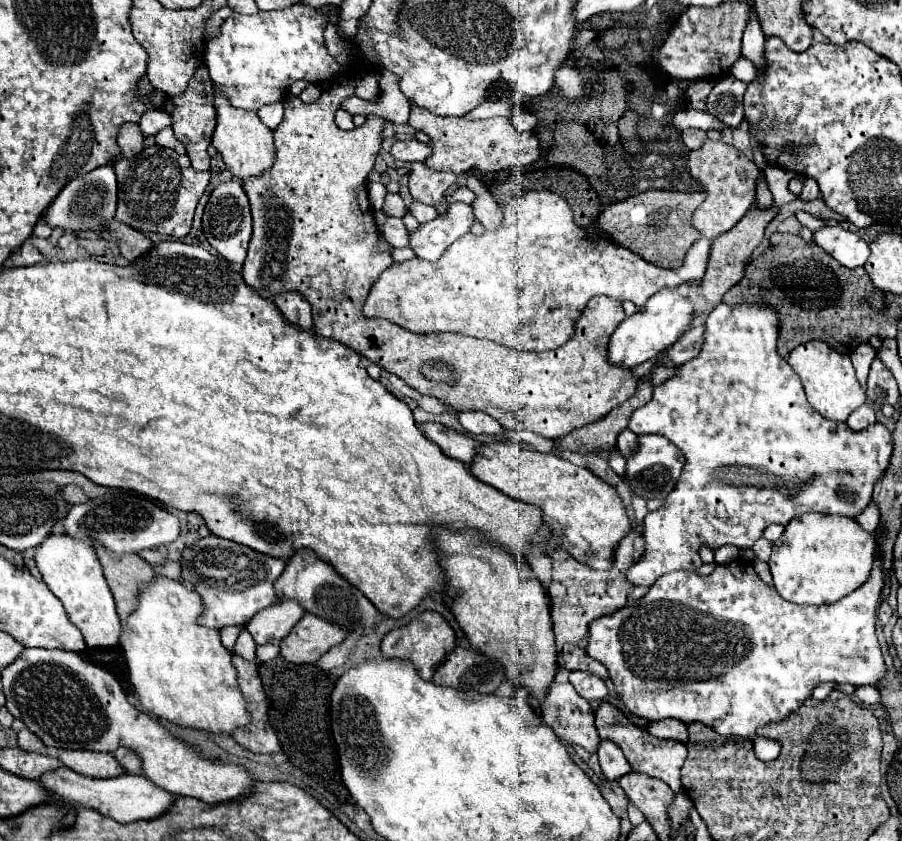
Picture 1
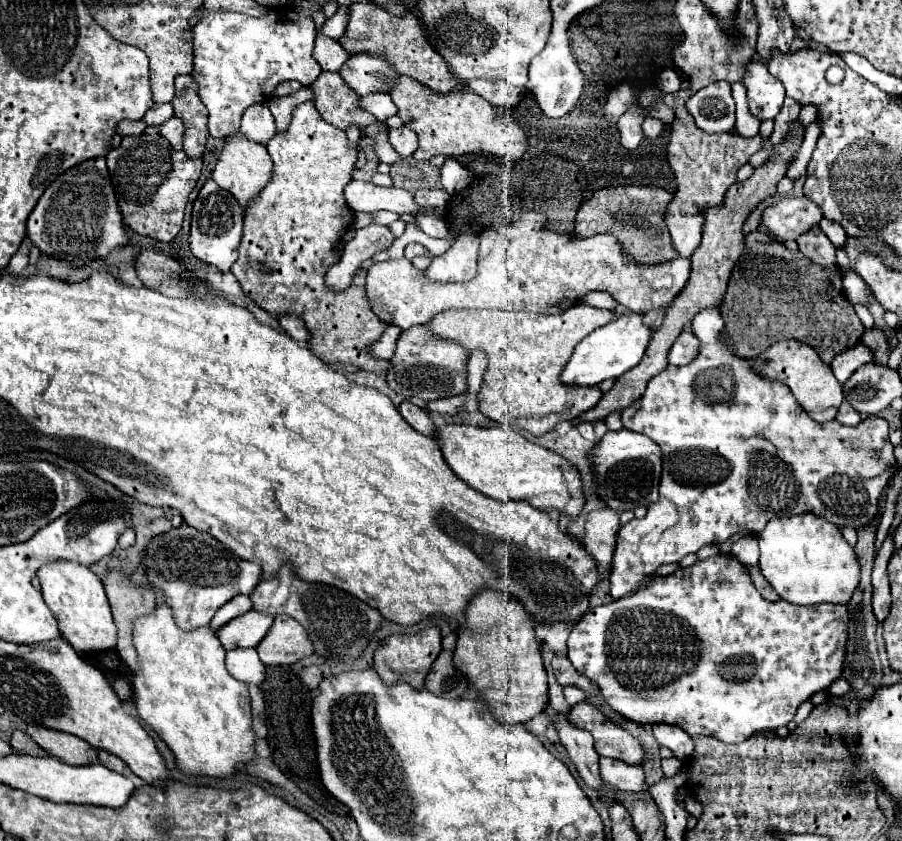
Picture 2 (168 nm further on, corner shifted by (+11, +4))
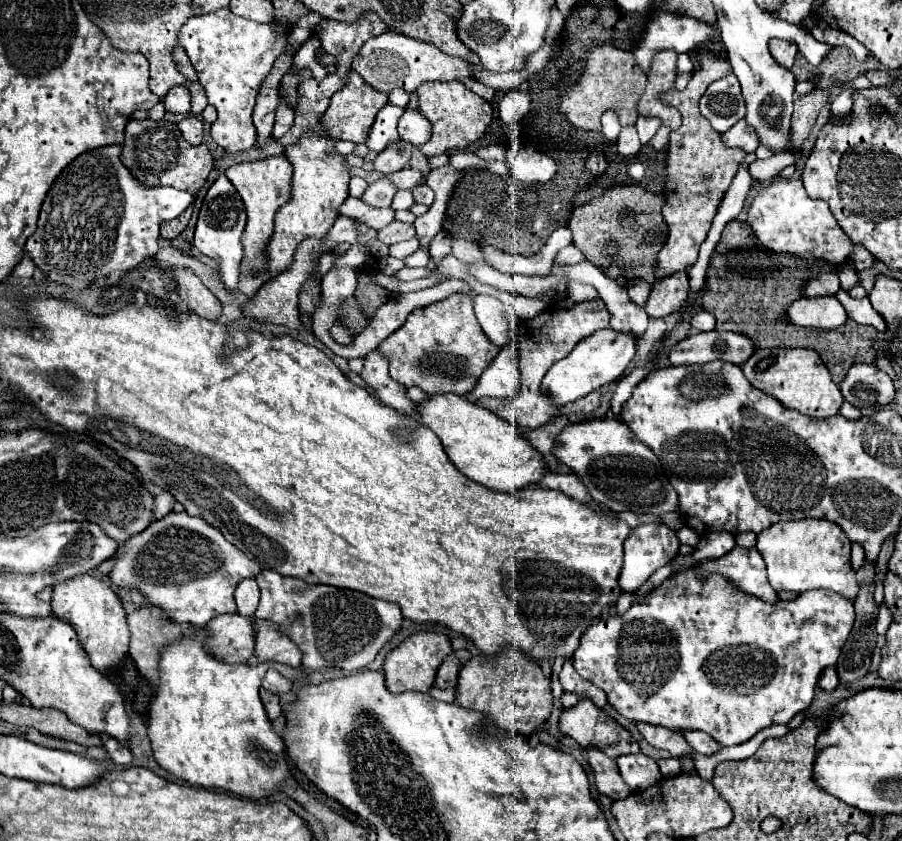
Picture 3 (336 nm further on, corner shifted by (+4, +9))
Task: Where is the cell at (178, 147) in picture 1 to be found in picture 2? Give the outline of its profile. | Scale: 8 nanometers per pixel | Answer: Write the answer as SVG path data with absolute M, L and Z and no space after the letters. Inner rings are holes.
M170 118L160 126L160 134L170 140L174 150L182 150L182 138L184 138L184 122L180 118Z

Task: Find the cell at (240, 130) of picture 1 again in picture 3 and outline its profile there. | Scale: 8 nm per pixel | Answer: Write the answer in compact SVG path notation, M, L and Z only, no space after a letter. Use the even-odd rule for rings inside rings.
M283 155L267 157L261 161L247 161L247 163L235 163L225 171L225 177L235 185L239 191L245 211L247 211L247 227L243 233L243 247L245 257L241 267L247 273L259 273L265 267L263 249L273 233L273 215L275 211L289 199L289 183L291 183L291 163Z

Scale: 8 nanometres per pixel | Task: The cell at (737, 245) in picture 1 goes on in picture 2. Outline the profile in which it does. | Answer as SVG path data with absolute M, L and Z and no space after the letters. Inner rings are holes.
M796 120L790 124L788 128L788 134L786 138L772 146L772 156L754 168L752 176L744 182L736 182L730 186L730 190L726 192L724 196L724 202L720 206L714 206L714 208L708 208L704 212L704 228L702 228L702 244L700 248L696 250L696 254L692 254L692 264L690 264L690 280L688 284L684 286L684 290L680 292L680 296L676 298L676 302L672 302L672 306L668 306L666 310L666 316L664 316L664 322L662 326L652 334L652 342L648 344L648 350L644 352L644 362L640 362L640 366L636 366L636 370L628 370L628 374L622 374L620 378L616 378L612 390L608 394L602 396L602 400L588 412L584 412L578 420L590 420L590 422L596 422L596 420L602 420L606 418L610 412L620 412L622 408L630 406L636 398L640 398L640 394L644 394L646 390L646 384L652 376L660 374L666 366L668 366L668 350L672 348L672 344L676 342L676 338L680 336L680 332L684 330L684 324L690 322L700 310L704 308L714 308L718 310L722 300L724 300L724 294L726 294L726 286L728 286L728 278L730 278L730 270L736 262L736 258L742 254L744 246L744 234L742 234L742 224L746 220L746 216L750 214L750 210L766 200L768 196L774 196L776 194L776 184L778 180L782 180L788 172L788 166L790 162L794 160L796 152L800 150L800 144L804 140L804 126Z

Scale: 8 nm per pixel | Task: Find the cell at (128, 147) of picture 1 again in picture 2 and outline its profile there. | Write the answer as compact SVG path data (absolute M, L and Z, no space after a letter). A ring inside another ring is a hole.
M124 120L118 124L118 134L120 136L138 136L146 130L146 122L144 120L138 120L138 122L132 122L132 120Z

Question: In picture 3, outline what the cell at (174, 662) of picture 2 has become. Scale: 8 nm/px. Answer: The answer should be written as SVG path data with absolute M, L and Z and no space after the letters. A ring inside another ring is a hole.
M197 627L193 631L193 635L183 635L181 639L171 641L167 647L159 649L159 687L157 687L155 699L151 701L151 707L149 707L149 739L151 739L153 755L155 755L157 763L165 771L173 773L175 777L179 777L183 781L189 781L191 785L199 785L199 787L205 787L205 789L225 789L225 791L231 791L235 795L251 797L251 799L267 797L269 793L277 791L279 783L289 773L289 767L287 767L287 761L285 761L285 753L283 753L283 739L271 729L271 721L267 719L267 713L265 713L263 703L259 699L261 679L263 679L265 671L269 669L269 665L267 663L257 663L257 665L249 667L247 663L225 663L225 661L217 659L213 653L209 653L209 649L207 649L207 637L209 637L209 633L205 629L199 629Z

